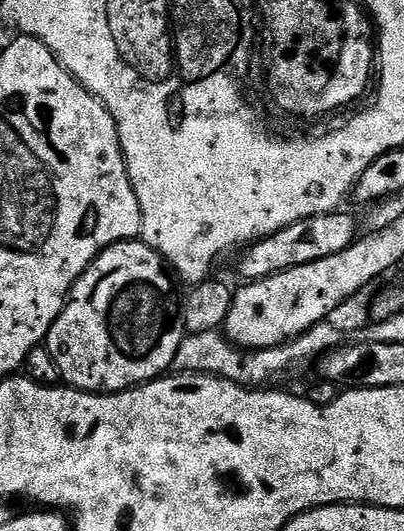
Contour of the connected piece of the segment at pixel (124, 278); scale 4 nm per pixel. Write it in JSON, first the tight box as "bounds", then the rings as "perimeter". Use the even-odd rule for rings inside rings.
{"bounds":[44,239,184,393],"perimeter":[[[141,239],[117,241],[115,245],[108,246],[78,276],[78,282],[70,289],[70,296],[66,299],[66,306],[62,309],[62,314],[58,316],[56,323],[50,328],[50,334],[46,336],[44,348],[52,355],[52,359],[56,359],[59,378],[67,386],[81,389],[88,393],[120,393],[123,389],[132,389],[135,385],[145,385],[147,381],[153,381],[163,376],[173,366],[177,349],[180,347],[184,336],[184,330],[180,324],[180,297],[174,294],[174,285],[170,282],[169,276],[171,277],[171,274],[163,262],[162,256],[152,247],[148,247],[145,241]]]}

